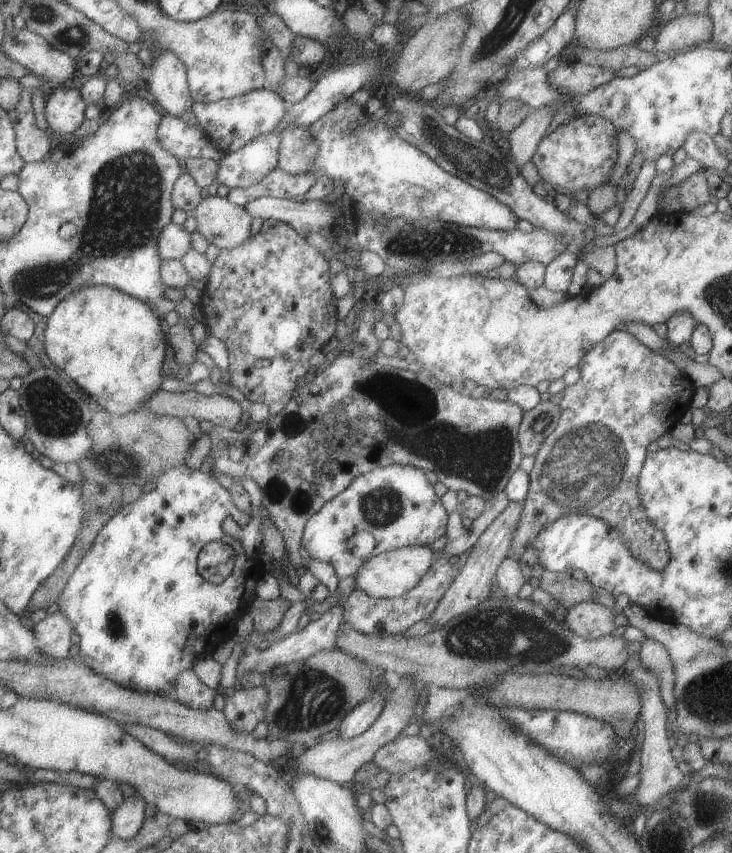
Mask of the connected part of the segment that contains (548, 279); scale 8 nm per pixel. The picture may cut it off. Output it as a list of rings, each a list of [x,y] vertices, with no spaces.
[[[563,252],[559,254],[559,258],[555,258],[551,264],[547,264],[545,268],[545,276],[543,276],[543,288],[557,294],[565,294],[567,288],[571,286],[571,278],[573,278],[573,270],[577,266],[577,252]]]

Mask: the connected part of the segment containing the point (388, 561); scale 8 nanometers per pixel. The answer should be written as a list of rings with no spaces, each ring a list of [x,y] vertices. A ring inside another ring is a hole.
[[[407,546],[407,548],[397,548],[397,550],[377,554],[359,568],[359,572],[355,576],[355,586],[367,596],[399,598],[399,596],[411,592],[419,584],[419,580],[423,576],[427,576],[429,568],[433,568],[437,562],[435,556],[437,554],[431,546]]]

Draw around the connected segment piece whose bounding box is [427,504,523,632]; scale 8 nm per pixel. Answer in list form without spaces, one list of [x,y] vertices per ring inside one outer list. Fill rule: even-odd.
[[[507,504],[505,510],[487,526],[487,530],[479,536],[471,556],[467,558],[463,570],[455,576],[455,580],[447,586],[447,590],[441,594],[441,598],[437,600],[437,606],[431,610],[431,614],[427,616],[427,624],[431,626],[431,632],[443,628],[445,624],[449,624],[451,618],[467,612],[469,608],[479,606],[483,600],[491,598],[491,582],[497,574],[499,564],[503,562],[503,556],[509,548],[509,540],[513,540],[513,530],[517,526],[519,520],[519,512],[521,512],[523,504]]]

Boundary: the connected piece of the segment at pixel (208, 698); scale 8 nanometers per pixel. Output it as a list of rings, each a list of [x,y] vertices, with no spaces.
[[[185,668],[173,676],[173,688],[175,688],[179,704],[185,704],[189,708],[199,708],[199,710],[213,708],[213,696],[217,692],[201,684],[191,668]]]

